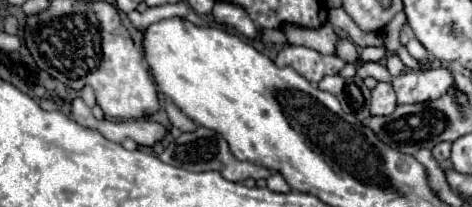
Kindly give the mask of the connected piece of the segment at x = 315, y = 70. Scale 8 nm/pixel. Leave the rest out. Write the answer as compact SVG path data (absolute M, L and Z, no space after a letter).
M286 45L284 49L280 49L276 57L276 65L280 67L288 65L308 81L318 83L326 75L336 75L344 67L344 61L336 55L322 55L310 47Z

